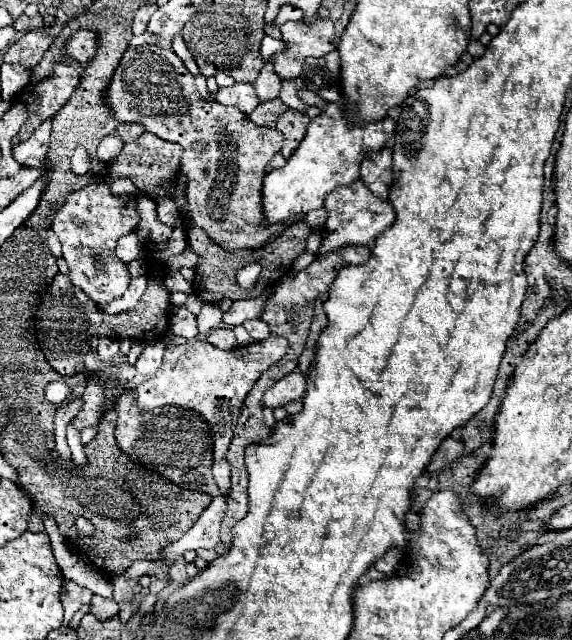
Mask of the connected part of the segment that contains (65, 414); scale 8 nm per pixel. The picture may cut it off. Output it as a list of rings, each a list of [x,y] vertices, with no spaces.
[[[74,398],[72,402],[62,404],[62,406],[56,410],[56,416],[54,416],[54,438],[64,438],[68,424],[70,424],[72,418],[82,410],[83,404],[82,398]]]

